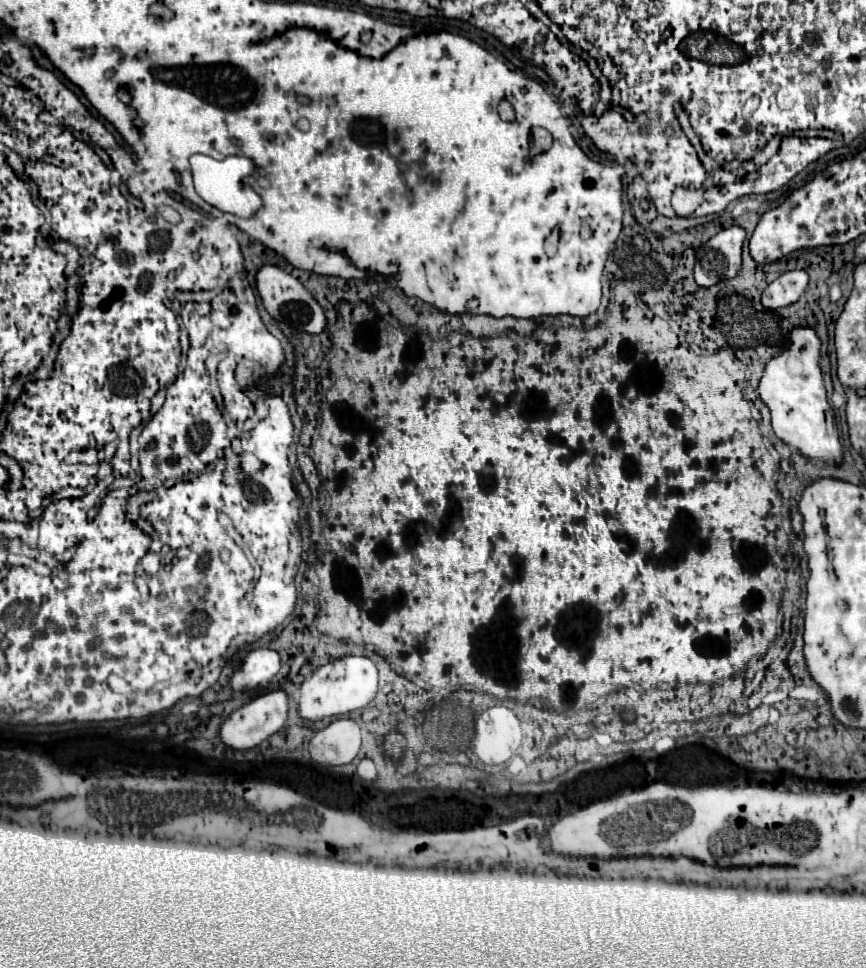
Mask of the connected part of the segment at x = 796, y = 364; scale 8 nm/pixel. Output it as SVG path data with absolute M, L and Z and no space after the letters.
M811 326L795 328L789 338L789 348L767 362L765 374L759 382L759 394L771 410L773 430L787 446L795 448L811 462L840 465L843 461L842 446L819 368L821 342Z

